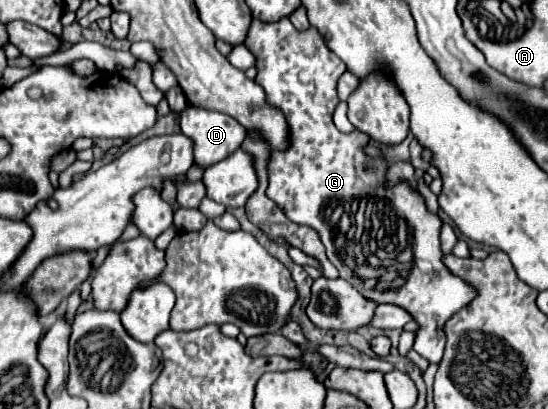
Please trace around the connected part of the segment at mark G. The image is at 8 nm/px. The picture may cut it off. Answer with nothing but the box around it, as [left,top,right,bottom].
[246,17,474,363]

